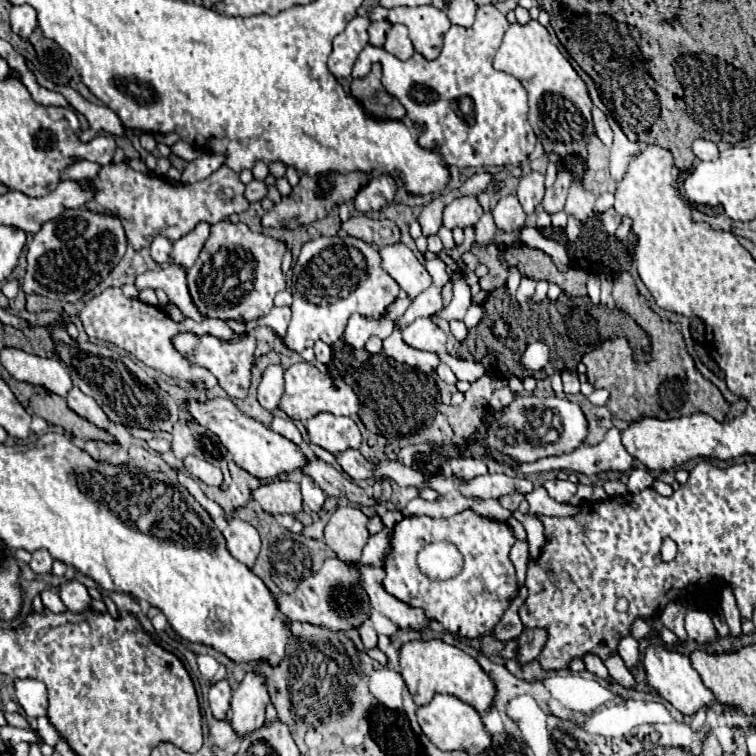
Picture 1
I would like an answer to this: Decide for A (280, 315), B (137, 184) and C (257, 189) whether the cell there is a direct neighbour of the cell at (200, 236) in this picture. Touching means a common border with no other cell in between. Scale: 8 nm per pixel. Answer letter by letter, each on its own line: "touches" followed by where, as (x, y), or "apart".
A: apart
B: touches (192, 229)
C: apart

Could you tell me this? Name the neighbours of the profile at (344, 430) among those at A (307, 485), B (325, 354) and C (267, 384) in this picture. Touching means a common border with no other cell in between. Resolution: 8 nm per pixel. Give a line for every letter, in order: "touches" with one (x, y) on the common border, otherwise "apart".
A: apart
B: apart
C: apart

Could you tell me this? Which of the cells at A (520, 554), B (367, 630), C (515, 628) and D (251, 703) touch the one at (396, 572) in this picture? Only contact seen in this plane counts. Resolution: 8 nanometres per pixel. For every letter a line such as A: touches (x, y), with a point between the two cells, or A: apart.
A: touches (513, 563)
B: apart
C: touches (505, 611)
D: apart

